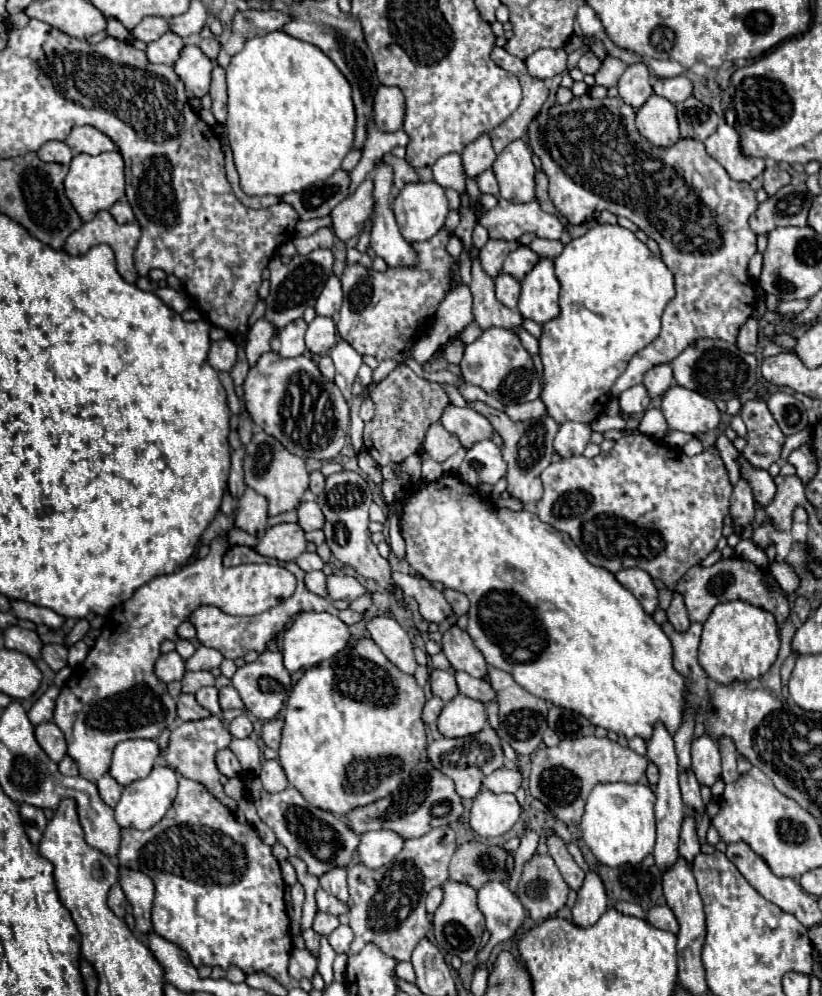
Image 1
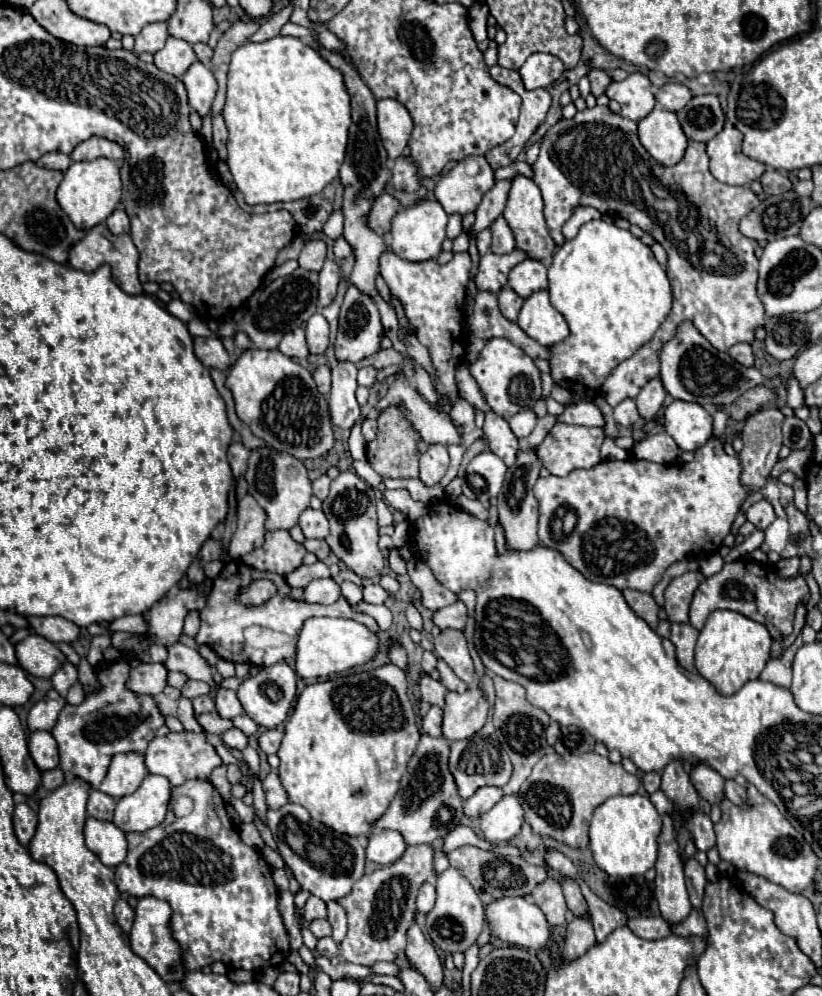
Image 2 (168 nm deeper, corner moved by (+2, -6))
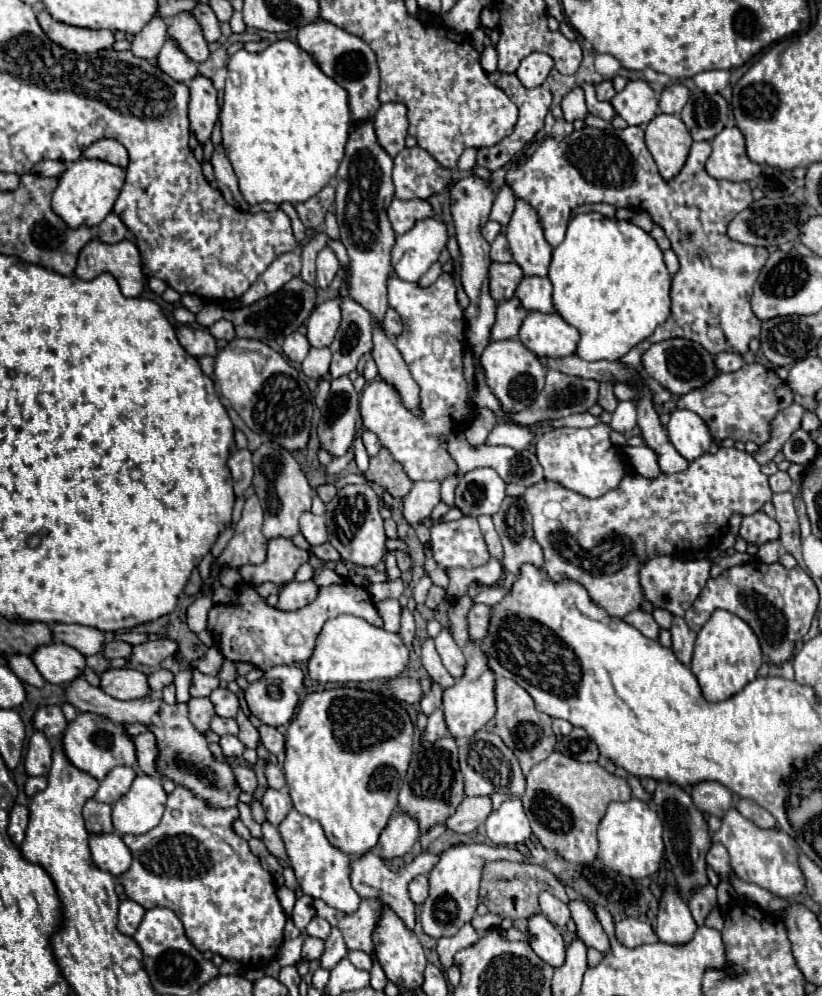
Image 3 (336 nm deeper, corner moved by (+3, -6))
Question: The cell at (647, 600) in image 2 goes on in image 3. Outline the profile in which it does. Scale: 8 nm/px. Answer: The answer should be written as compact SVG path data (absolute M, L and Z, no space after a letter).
M642 609L638 611L632 611L624 617L624 621L632 627L636 627L642 635L646 635L648 639L658 639L658 633L660 633L660 627L656 625L654 617L650 613L644 613Z

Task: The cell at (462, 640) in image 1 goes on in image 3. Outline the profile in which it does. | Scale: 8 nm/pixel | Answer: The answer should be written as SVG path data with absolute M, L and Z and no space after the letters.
M442 629L440 635L434 639L436 641L436 649L440 653L440 659L444 663L444 667L448 669L448 673L452 677L462 677L464 673L464 667L466 667L466 657L464 653L460 651L460 647L454 643L452 635L448 629Z

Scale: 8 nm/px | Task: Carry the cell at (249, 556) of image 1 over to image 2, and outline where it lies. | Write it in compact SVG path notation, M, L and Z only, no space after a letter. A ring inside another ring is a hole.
M231 559L223 565L223 571L219 573L217 579L213 579L213 587L209 593L207 607L201 611L201 627L195 637L197 645L209 645L221 659L233 661L233 663L249 663L257 667L267 667L273 663L279 663L295 653L295 643L297 635L303 627L303 621L309 617L341 617L341 619L353 619L357 623L363 623L369 631L377 633L379 625L373 617L353 613L349 603L341 597L333 605L315 605L315 603L305 603L297 601L291 597L291 587L287 585L283 575L277 573L267 573L267 571L257 571L249 565L245 565L241 559ZM259 577L269 577L277 583L277 595L267 601L261 607L245 607L235 601L235 593L249 583L251 579Z

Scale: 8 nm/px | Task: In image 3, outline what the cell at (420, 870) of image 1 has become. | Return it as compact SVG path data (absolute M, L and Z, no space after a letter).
M314 899L312 907L314 907L316 915L324 917L332 927L338 927L342 931L348 949L360 949L364 953L374 951L372 931L376 927L376 921L382 911L382 903L378 899L362 899L358 911L352 915L344 915L340 911L334 911L322 899Z

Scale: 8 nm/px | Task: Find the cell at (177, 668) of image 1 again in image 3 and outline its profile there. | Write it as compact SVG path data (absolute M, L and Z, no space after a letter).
M108 669L100 675L100 689L120 701L146 697L150 693L146 675L134 669Z

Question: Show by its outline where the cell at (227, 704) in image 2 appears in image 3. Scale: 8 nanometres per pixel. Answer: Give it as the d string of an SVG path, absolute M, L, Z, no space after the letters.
M218 687L218 689L212 691L210 701L214 703L218 717L236 717L238 707L240 707L238 697L234 693L230 693L228 689L222 689L222 687Z

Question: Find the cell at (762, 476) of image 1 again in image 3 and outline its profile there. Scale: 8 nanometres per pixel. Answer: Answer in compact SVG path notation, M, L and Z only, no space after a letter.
M762 511L746 515L742 519L742 525L738 531L740 539L744 539L748 545L758 545L758 547L768 543L768 541L776 541L778 535L780 535L778 523Z

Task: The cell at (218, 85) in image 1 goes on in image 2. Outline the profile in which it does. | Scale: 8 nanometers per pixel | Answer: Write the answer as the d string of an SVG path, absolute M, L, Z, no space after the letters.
M215 115L213 117L213 145L219 153L219 157L225 161L227 157L227 149L225 149L225 141L227 141L227 129L225 129L225 121L223 121L223 115Z

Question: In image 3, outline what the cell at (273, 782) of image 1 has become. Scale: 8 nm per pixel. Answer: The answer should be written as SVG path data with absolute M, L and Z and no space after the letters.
M268 789L264 793L262 805L266 811L266 821L272 823L274 827L278 827L284 821L284 817L288 815L288 811L292 809L290 795L286 791L276 791L276 789Z

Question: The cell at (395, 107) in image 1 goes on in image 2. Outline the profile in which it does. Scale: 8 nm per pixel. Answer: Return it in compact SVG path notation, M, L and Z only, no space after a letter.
M381 99L377 101L377 123L389 159L401 157L413 131L409 111L397 99Z

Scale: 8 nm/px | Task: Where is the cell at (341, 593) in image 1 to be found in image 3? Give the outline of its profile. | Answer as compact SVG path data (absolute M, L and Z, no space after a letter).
M290 581L288 585L282 587L276 609L280 609L280 611L302 609L304 605L308 605L316 599L316 593L318 593L318 585L314 581L306 581L306 583Z

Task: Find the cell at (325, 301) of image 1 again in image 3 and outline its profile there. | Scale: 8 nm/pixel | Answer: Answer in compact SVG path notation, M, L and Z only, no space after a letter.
M324 247L316 259L316 277L318 277L316 283L318 283L318 287L326 289L330 285L330 281L334 279L338 269L340 269L340 263L338 263L334 251L330 247Z

